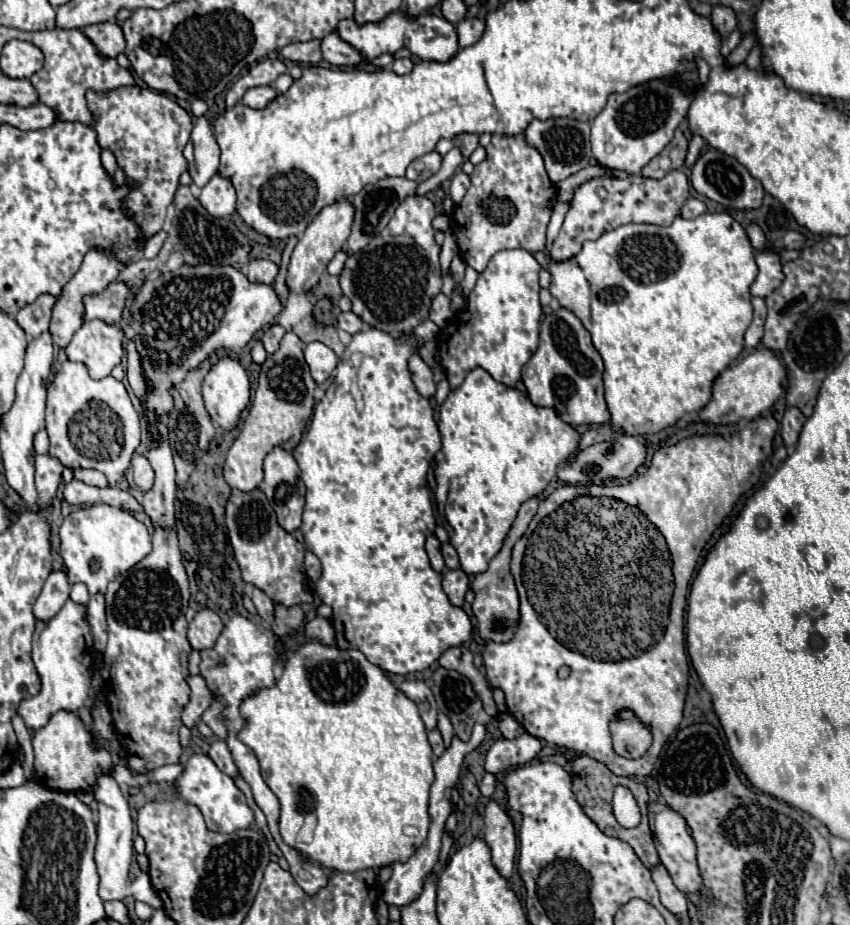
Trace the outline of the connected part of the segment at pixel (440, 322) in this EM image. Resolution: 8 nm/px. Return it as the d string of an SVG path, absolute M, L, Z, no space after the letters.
M444 293L436 295L432 301L432 307L430 307L430 321L434 321L440 329L444 329L452 317L454 317L454 313L450 309L450 299Z

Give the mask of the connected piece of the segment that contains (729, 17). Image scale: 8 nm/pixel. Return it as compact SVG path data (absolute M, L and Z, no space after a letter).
M714 5L712 7L712 15L710 21L714 23L714 27L720 31L722 39L726 39L734 29L736 29L736 15L730 7L722 7L722 5Z

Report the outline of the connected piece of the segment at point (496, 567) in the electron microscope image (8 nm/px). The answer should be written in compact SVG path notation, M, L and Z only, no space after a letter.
M538 497L528 499L526 503L522 503L522 507L520 507L520 511L518 511L508 535L506 535L506 541L504 541L500 553L490 561L490 565L488 565L488 569L484 573L474 575L474 579L472 579L472 589L476 593L476 599L472 603L472 611L474 611L476 619L478 619L478 629L480 629L482 639L510 641L512 635L514 635L514 627L518 625L518 593L516 593L516 587L514 587L514 579L510 575L510 551L512 551L514 543L528 529L528 523L536 515L538 503L540 503Z

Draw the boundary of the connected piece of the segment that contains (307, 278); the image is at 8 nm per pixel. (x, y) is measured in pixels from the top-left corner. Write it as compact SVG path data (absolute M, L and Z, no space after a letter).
M350 199L334 201L332 205L324 207L314 217L314 221L306 227L304 235L296 243L292 259L290 259L290 265L288 265L288 279L286 279L286 283L288 283L290 291L304 295L306 291L310 291L318 283L320 275L326 271L326 265L332 261L334 253L338 253L344 247L344 243L346 243L346 239L350 235L352 219L354 219L354 205L350 203Z

